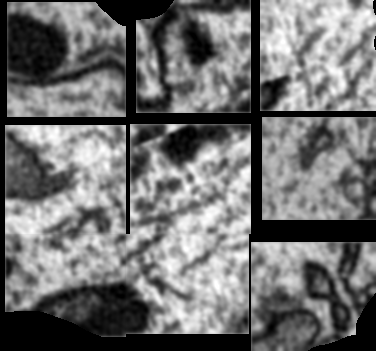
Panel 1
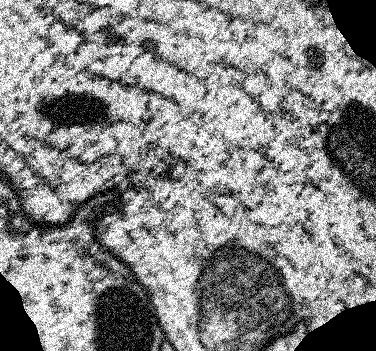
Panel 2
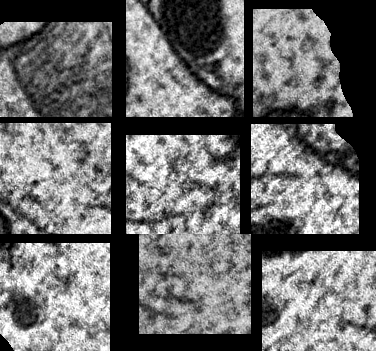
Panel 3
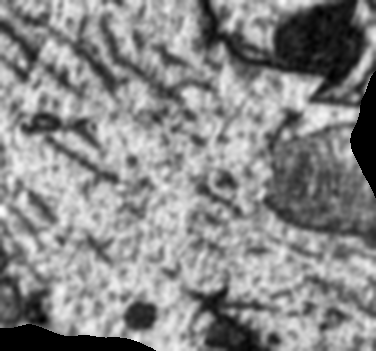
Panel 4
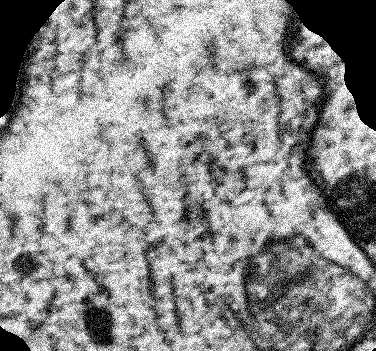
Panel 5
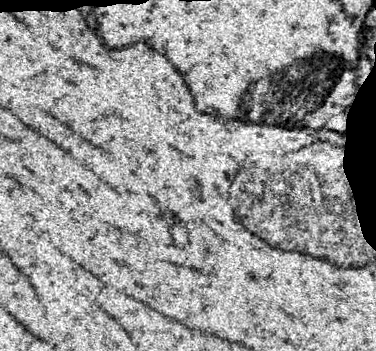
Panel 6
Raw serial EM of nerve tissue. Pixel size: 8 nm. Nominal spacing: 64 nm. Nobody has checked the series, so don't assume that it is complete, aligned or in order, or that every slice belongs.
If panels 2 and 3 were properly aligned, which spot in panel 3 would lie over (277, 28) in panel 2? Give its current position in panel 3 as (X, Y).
(65, 339)

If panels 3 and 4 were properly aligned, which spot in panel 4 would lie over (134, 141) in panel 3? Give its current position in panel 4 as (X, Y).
(248, 137)

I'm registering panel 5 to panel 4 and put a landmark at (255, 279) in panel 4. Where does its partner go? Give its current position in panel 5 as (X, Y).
(159, 312)

